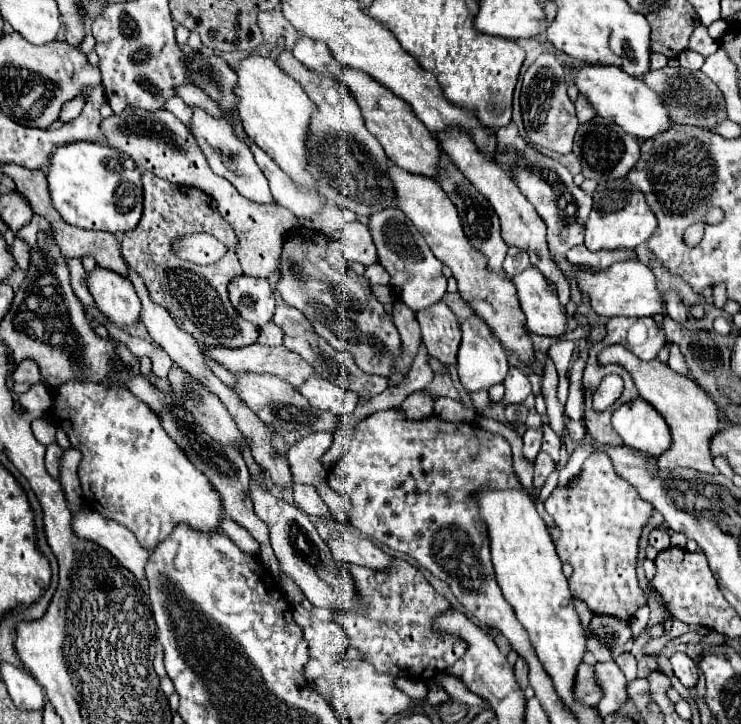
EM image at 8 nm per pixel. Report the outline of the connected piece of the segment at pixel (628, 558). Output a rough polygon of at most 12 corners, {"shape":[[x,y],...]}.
{"shape":[[595,451],[545,501],[569,587],[595,615],[645,605],[653,511]]}

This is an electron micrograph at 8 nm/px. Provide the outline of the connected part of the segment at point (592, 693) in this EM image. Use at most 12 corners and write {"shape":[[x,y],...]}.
{"shape":[[581,663],[573,695],[583,705],[597,705],[601,691],[593,667]]}

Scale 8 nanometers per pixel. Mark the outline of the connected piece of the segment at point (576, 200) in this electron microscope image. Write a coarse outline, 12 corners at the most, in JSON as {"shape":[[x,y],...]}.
{"shape":[[515,123],[495,163],[547,225],[551,255],[583,243],[591,197]]}

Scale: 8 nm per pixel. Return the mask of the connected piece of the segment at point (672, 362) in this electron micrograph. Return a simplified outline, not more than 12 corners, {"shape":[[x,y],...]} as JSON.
{"shape":[[670,343],[669,365],[679,375],[691,375],[681,349]]}

